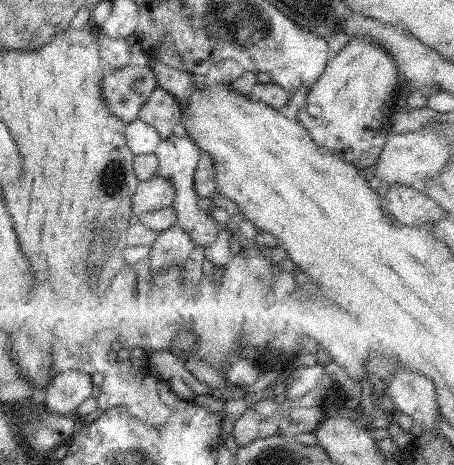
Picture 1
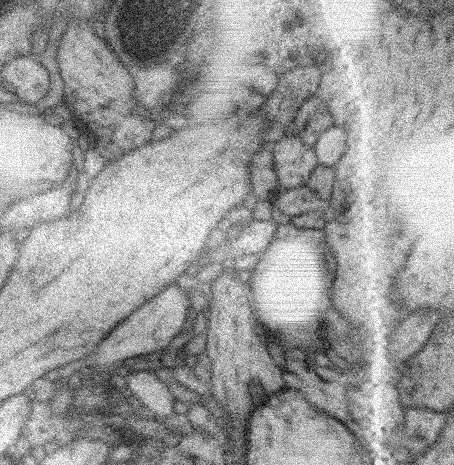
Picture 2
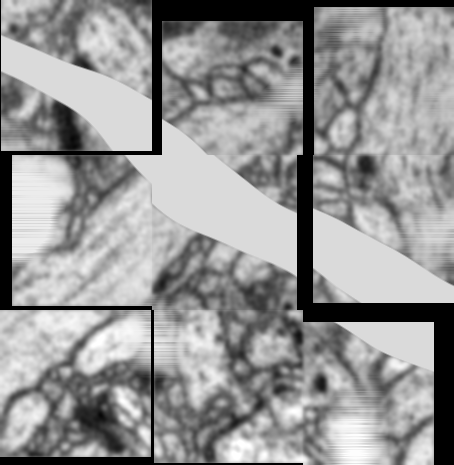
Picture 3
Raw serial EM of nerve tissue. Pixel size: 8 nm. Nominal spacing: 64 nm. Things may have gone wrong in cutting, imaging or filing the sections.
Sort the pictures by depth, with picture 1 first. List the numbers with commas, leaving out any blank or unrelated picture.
1, 3, 2

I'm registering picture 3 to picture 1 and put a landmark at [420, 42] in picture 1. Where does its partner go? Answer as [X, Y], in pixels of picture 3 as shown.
[57, 16]

